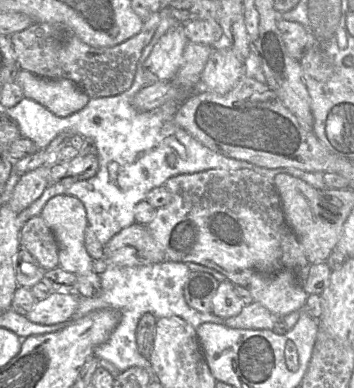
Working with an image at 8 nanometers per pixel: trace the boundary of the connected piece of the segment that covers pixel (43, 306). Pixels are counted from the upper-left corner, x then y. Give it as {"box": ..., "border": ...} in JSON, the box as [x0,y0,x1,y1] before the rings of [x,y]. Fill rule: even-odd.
{"box":[25,293,80,325],"border":[[[52,293],[43,300],[37,300],[25,317],[36,324],[53,325],[71,319],[80,300],[78,295]]]}

